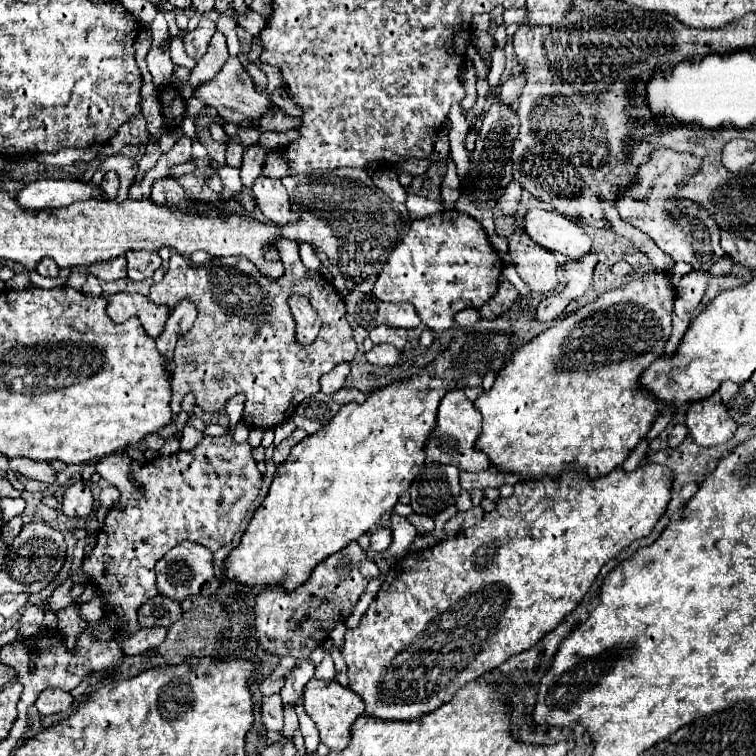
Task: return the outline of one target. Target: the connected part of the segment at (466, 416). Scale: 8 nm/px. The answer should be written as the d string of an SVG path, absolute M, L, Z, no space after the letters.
M451 390L443 396L437 410L437 426L427 442L427 456L441 464L453 464L465 472L483 472L491 470L491 462L483 450L475 446L477 436L481 434L481 414L473 402L465 396L463 390Z

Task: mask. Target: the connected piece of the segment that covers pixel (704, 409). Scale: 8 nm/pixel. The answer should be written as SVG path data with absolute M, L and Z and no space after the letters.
M719 394L697 400L687 410L685 420L691 438L699 446L719 446L733 438L737 424L725 410Z

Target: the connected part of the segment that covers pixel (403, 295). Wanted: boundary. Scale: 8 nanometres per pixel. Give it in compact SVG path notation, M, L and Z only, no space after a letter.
M445 210L441 214L433 214L423 220L411 222L409 234L391 252L383 272L379 274L373 286L373 296L383 302L411 302L417 310L419 320L427 328L443 332L453 324L455 312L463 308L471 308L471 306L481 308L497 292L501 272L503 272L503 260L491 248L489 238L485 236L481 224L473 220L471 216L461 214L459 210Z

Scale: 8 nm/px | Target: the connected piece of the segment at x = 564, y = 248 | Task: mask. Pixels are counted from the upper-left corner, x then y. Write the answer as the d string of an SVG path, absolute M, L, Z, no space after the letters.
M527 210L523 218L523 230L539 246L567 254L569 258L581 258L593 248L591 238L573 220L551 210Z

